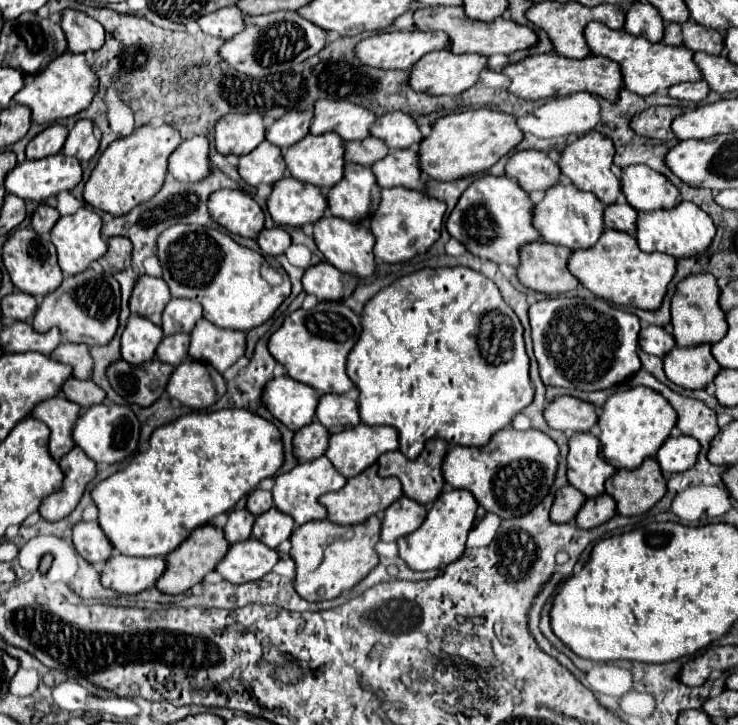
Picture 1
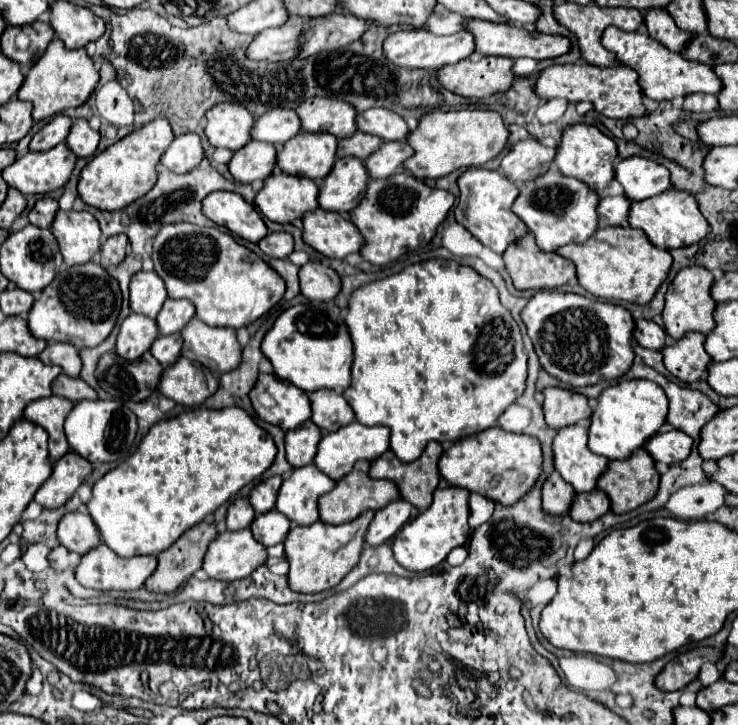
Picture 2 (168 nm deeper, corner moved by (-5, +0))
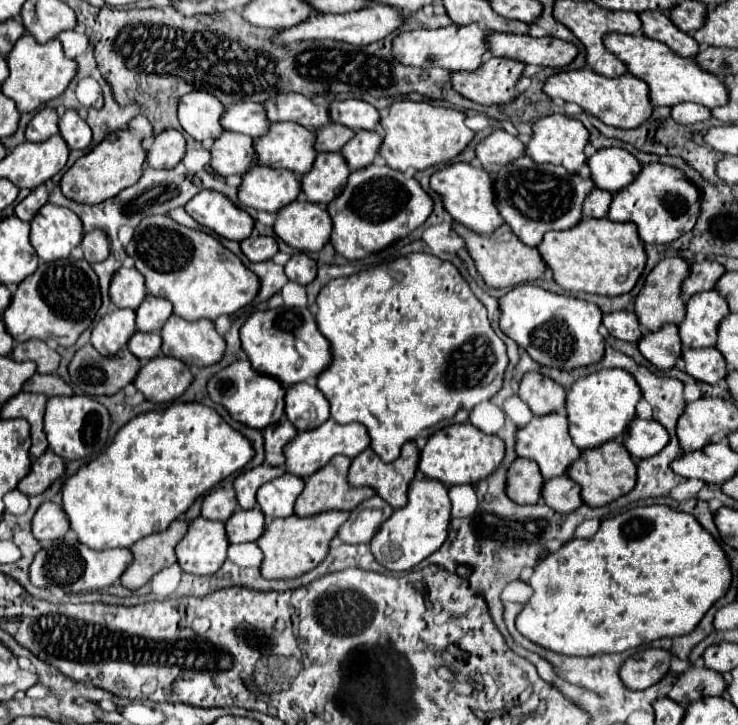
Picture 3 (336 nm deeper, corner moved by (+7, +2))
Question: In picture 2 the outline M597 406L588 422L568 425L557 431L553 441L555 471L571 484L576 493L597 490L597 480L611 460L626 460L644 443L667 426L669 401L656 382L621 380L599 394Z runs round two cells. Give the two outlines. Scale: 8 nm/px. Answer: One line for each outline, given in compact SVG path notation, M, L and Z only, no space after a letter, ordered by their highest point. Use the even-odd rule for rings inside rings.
M621 380L599 394L589 423L588 447L594 454L611 460L626 460L644 447L644 443L667 426L669 401L656 382Z
M579 422L557 431L553 441L555 471L576 493L597 490L597 480L608 469L609 460L588 447L589 423Z

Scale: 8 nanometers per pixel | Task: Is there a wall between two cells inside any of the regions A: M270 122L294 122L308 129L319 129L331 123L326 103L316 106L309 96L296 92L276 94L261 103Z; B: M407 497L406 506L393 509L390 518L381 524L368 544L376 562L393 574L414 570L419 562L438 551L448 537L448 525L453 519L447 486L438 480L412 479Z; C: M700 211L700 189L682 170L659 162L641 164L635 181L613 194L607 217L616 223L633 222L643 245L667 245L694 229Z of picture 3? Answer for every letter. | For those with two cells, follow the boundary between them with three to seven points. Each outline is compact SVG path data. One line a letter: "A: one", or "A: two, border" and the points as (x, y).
A: one
B: one
C: one

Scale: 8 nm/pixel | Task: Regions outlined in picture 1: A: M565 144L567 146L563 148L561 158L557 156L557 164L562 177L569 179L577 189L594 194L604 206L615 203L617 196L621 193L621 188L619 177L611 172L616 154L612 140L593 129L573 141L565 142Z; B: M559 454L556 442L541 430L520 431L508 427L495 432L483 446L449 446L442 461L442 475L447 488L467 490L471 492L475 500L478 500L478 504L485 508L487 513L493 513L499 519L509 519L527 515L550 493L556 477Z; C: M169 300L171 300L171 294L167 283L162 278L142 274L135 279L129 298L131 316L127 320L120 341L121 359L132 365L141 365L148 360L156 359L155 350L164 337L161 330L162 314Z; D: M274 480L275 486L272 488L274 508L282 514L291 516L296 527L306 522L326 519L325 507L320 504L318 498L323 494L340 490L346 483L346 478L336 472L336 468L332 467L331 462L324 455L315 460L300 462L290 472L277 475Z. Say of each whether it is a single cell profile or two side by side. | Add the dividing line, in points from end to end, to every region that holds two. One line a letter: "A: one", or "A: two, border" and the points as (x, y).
A: one
B: one
C: two, border (131, 315), (135, 314), (146, 317), (160, 327)
D: one

